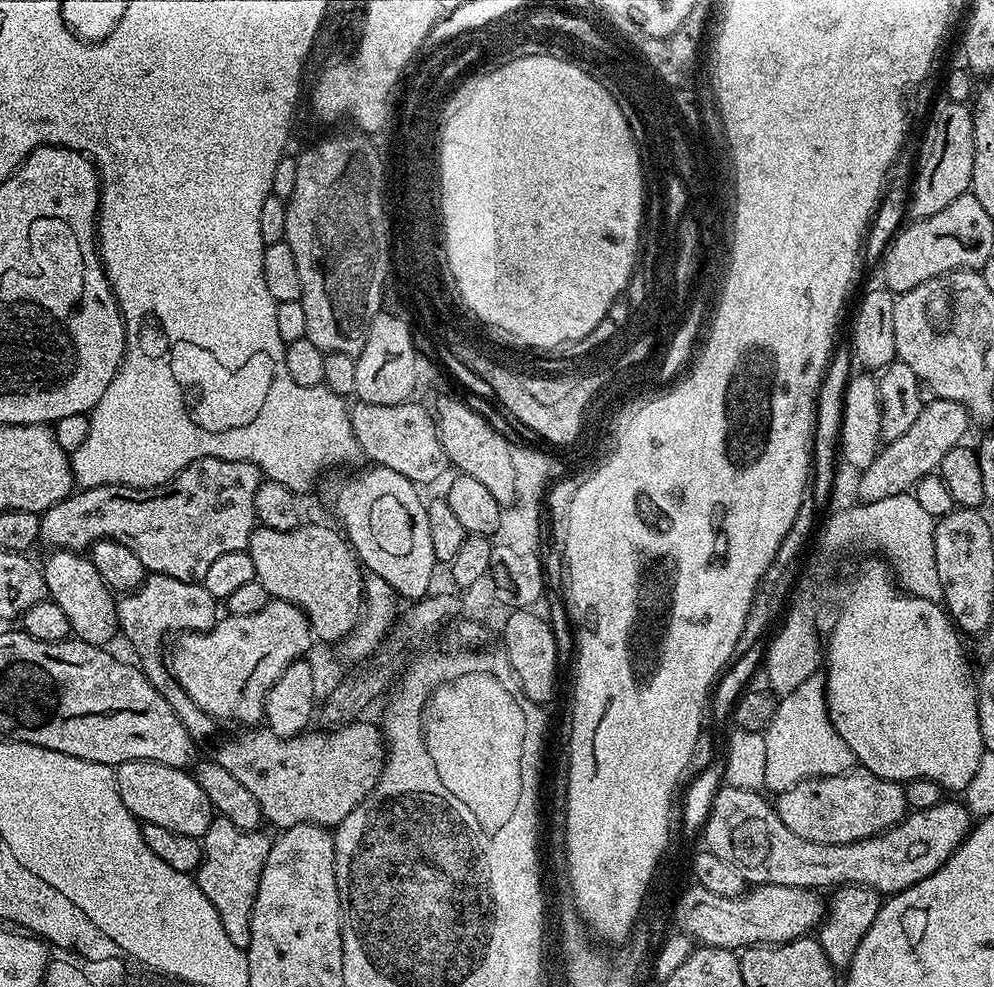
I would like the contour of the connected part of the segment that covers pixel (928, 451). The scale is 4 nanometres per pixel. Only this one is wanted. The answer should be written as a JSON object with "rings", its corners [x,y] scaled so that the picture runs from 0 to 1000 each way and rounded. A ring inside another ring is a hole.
{"rings":[[[946,402],[935,404],[928,411],[920,429],[915,431],[915,436],[911,436],[907,444],[892,447],[882,457],[875,472],[871,472],[864,479],[865,487],[861,490],[864,506],[874,511],[921,495],[926,485],[939,479],[955,456],[969,447],[967,445],[974,430],[976,431],[975,419],[966,408],[958,408],[955,404]]]}

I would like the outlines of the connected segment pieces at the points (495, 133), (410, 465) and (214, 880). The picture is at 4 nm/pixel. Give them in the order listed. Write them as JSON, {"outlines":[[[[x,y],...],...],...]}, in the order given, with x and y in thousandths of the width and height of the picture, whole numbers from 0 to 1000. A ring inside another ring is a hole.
{"outlines":[[[[553,57],[525,58],[519,62],[511,63],[509,66],[501,67],[490,81],[481,83],[474,87],[474,92],[468,96],[467,100],[454,110],[449,124],[447,134],[447,146],[445,153],[445,182],[443,191],[448,196],[447,220],[449,220],[449,257],[451,258],[453,274],[456,275],[457,286],[464,296],[464,302],[470,315],[484,328],[492,328],[495,332],[500,332],[503,336],[508,336],[511,340],[516,340],[523,349],[528,349],[531,353],[552,353],[558,355],[564,351],[578,350],[580,347],[588,347],[591,339],[611,320],[616,308],[630,294],[630,290],[637,287],[636,275],[641,275],[642,260],[646,255],[646,228],[649,226],[650,216],[650,185],[648,183],[648,170],[644,163],[643,148],[640,147],[639,138],[635,134],[635,128],[631,124],[630,117],[623,109],[622,103],[612,93],[610,87],[606,86],[598,78],[595,78],[590,71],[584,69],[578,63],[557,59]]],[[[358,407],[353,410],[354,435],[362,458],[374,465],[375,471],[391,474],[404,480],[415,490],[435,490],[447,474],[452,473],[451,462],[443,447],[441,427],[420,407],[407,407],[396,411],[380,411]]],[[[218,826],[203,849],[205,872],[195,884],[197,897],[211,910],[211,918],[219,922],[223,930],[223,942],[235,958],[248,963],[252,958],[252,930],[256,922],[256,910],[260,906],[260,894],[268,877],[268,869],[274,860],[275,848],[266,841],[248,843],[231,833],[231,829]]]]}

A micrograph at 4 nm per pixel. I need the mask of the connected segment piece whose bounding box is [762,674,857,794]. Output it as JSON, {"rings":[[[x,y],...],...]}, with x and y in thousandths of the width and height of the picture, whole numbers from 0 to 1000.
{"rings":[[[815,683],[781,714],[779,727],[767,743],[771,752],[769,798],[784,804],[817,786],[842,786],[862,777],[861,765],[847,752],[833,726],[833,702],[828,684]]]}

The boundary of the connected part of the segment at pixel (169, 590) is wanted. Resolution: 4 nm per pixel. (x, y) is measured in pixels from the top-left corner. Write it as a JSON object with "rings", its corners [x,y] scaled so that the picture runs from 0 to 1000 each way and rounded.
{"rings":[[[149,582],[140,596],[118,607],[117,616],[120,639],[133,651],[138,665],[136,668],[146,687],[164,703],[167,711],[171,711],[171,719],[179,723],[183,736],[189,738],[193,747],[211,745],[216,740],[218,730],[203,720],[195,707],[191,707],[191,703],[187,703],[187,699],[178,691],[167,672],[167,652],[165,657],[165,643],[168,640],[208,640],[217,633],[219,609],[211,602],[211,598],[207,598],[204,591],[195,588],[180,588],[167,582]]]}

